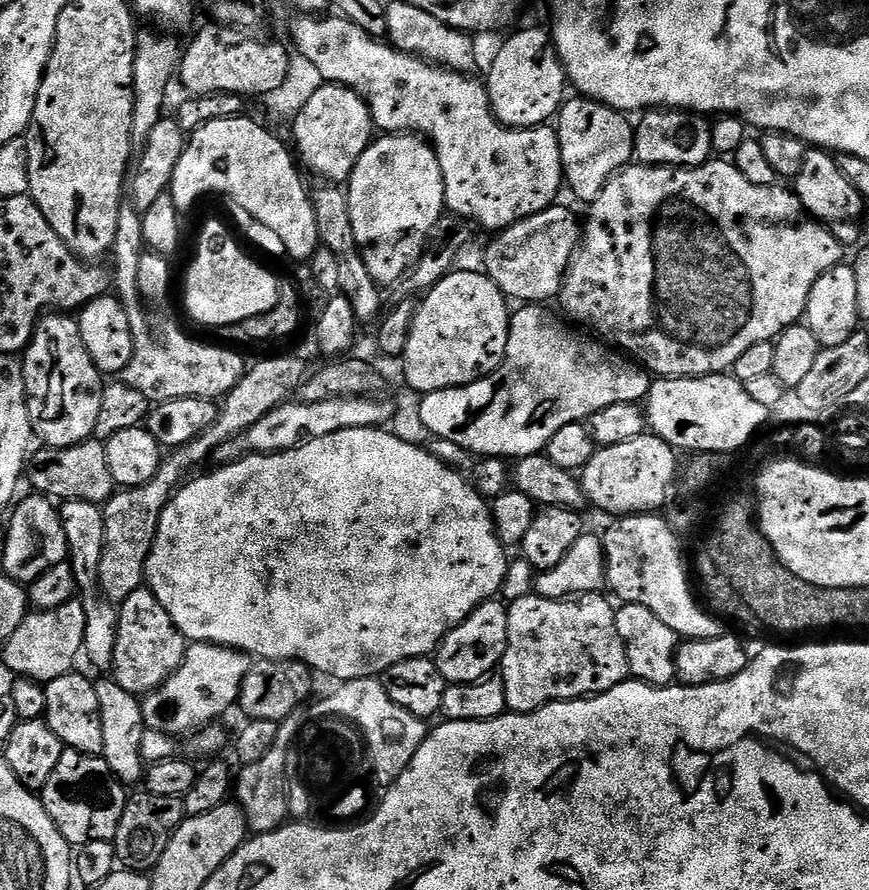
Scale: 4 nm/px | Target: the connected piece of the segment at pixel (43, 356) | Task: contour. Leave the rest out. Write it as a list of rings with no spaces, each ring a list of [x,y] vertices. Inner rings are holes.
[[[44,314],[36,321],[32,337],[22,353],[20,379],[24,382],[26,410],[35,439],[50,448],[65,448],[89,439],[95,433],[102,373],[96,369],[82,342],[80,321],[68,314]]]

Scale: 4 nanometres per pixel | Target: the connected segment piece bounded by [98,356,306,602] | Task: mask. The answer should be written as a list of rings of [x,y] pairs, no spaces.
[[[268,356],[265,360],[258,361],[253,368],[251,365],[245,371],[244,377],[228,391],[227,396],[223,397],[215,420],[203,432],[180,447],[171,449],[161,459],[154,476],[145,484],[139,484],[136,488],[120,488],[113,491],[112,496],[104,501],[102,505],[104,541],[102,542],[102,560],[98,566],[98,588],[101,593],[105,592],[105,594],[103,593],[105,597],[113,596],[113,601],[119,602],[126,599],[134,590],[138,590],[144,584],[144,560],[148,556],[148,551],[152,545],[152,534],[156,527],[156,519],[160,516],[160,512],[168,503],[172,493],[180,487],[182,483],[180,475],[183,474],[184,468],[194,467],[199,460],[204,459],[207,455],[210,456],[225,441],[246,432],[249,425],[256,422],[258,418],[265,416],[266,413],[279,406],[279,404],[285,403],[291,397],[288,395],[295,388],[297,391],[301,387],[305,376],[304,364],[296,356]]]

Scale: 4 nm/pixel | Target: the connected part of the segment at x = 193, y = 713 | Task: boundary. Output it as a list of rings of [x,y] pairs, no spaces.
[[[192,642],[184,649],[184,657],[174,672],[155,690],[143,697],[140,706],[140,719],[145,729],[161,732],[173,738],[179,738],[183,732],[195,733],[203,726],[209,725],[215,716],[220,716],[228,707],[235,705],[240,699],[240,681],[242,667],[240,668],[241,653],[234,648],[223,648],[220,644],[202,644]]]

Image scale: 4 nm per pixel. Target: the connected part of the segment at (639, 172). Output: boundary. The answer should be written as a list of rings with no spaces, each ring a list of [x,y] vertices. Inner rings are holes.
[[[709,158],[704,164],[695,164],[692,168],[672,168],[667,164],[632,162],[619,171],[612,172],[609,179],[601,186],[600,192],[587,205],[588,221],[583,221],[582,235],[575,251],[568,259],[568,268],[565,269],[560,281],[558,301],[560,300],[561,309],[559,308],[559,311],[569,321],[577,325],[585,324],[585,326],[580,325],[585,329],[593,328],[588,330],[595,333],[597,337],[603,338],[609,345],[615,346],[621,353],[639,362],[649,373],[657,377],[707,376],[727,369],[730,364],[728,347],[743,332],[757,332],[755,334],[757,337],[772,338],[781,328],[799,321],[803,317],[804,304],[808,301],[808,294],[817,277],[841,259],[842,245],[835,234],[825,224],[813,220],[804,211],[802,202],[791,187],[780,187],[779,183],[750,182],[736,169],[735,164],[724,158]]]

